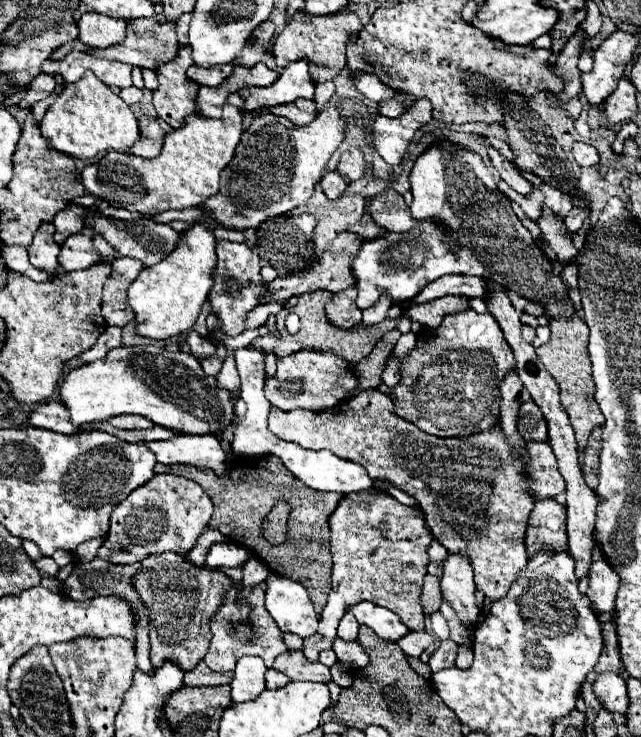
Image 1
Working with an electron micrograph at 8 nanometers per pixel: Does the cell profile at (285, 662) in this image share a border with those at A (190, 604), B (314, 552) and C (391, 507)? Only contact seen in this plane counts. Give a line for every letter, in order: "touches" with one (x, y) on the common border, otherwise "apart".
A: apart
B: apart
C: touches (307, 657)

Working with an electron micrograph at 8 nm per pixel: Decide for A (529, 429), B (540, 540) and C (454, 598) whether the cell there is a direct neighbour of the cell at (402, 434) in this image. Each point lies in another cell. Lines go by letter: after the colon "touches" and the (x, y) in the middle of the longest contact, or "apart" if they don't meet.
A: touches (536, 440)
B: touches (528, 521)
C: touches (469, 563)

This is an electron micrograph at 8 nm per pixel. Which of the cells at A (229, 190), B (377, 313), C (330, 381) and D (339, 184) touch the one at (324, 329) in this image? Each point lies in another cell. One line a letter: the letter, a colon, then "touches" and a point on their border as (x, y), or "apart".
A: apart
B: touches (372, 325)
C: touches (319, 351)
D: apart

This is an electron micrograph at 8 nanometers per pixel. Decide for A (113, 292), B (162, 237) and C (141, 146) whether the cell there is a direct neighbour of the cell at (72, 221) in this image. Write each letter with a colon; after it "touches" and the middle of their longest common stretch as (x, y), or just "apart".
A: apart
B: touches (86, 220)
C: apart

